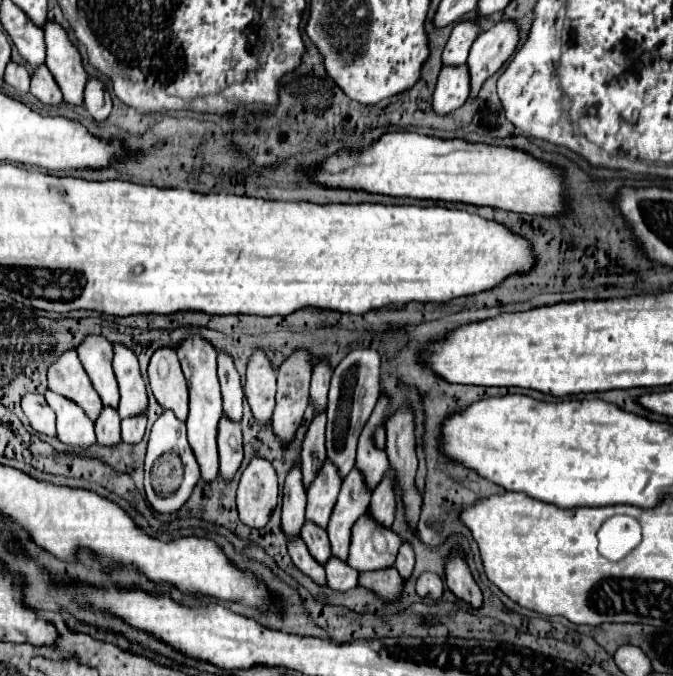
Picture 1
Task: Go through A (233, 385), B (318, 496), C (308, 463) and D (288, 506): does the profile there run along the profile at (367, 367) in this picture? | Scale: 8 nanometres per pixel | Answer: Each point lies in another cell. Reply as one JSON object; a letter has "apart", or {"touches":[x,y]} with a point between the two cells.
{"A":"apart","B":{"touches":[335,468]},"C":{"touches":[324,435]},"D":"apart"}

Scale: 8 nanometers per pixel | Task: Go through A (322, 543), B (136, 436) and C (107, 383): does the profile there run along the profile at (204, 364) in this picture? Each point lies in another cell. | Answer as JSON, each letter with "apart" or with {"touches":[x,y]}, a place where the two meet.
{"A":"apart","B":"apart","C":"apart"}

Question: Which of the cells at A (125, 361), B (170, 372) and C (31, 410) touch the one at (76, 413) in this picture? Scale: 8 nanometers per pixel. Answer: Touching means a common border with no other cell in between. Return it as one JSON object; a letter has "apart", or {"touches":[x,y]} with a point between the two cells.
{"A":"apart","B":"apart","C":{"touches":[53,412]}}

